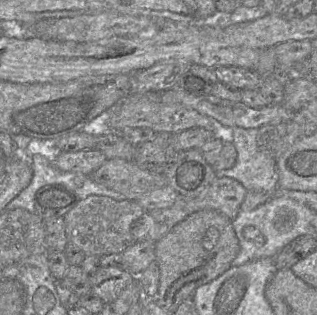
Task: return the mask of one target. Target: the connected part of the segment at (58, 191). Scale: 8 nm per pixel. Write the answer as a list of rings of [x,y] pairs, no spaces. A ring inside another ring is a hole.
[[[48,184],[35,193],[35,213],[43,220],[63,217],[77,203],[72,190],[61,184]]]

